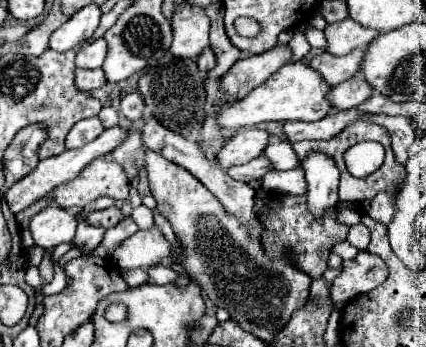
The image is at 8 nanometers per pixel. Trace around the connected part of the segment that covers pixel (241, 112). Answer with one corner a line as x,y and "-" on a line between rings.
303,62
287,64
279,68
273,76
269,76
269,80
265,80
261,86
251,90
243,100
237,100
227,108
223,108
219,112
217,122
221,128
243,128
243,126
255,126
259,122
269,122
269,120
315,122
327,116
333,108
325,100
325,92
329,92
329,88
331,86
325,84
325,80
321,80
321,74
313,72
313,68
309,68
307,64

